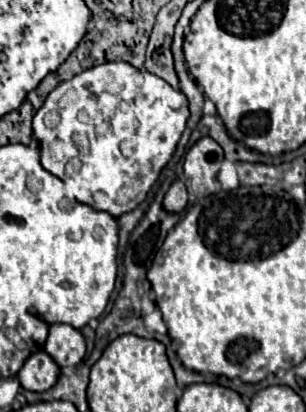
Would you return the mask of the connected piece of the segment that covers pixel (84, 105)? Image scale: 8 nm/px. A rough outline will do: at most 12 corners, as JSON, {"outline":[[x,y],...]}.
{"outline":[[128,62],[62,80],[34,114],[76,200],[132,212],[188,100]]}

